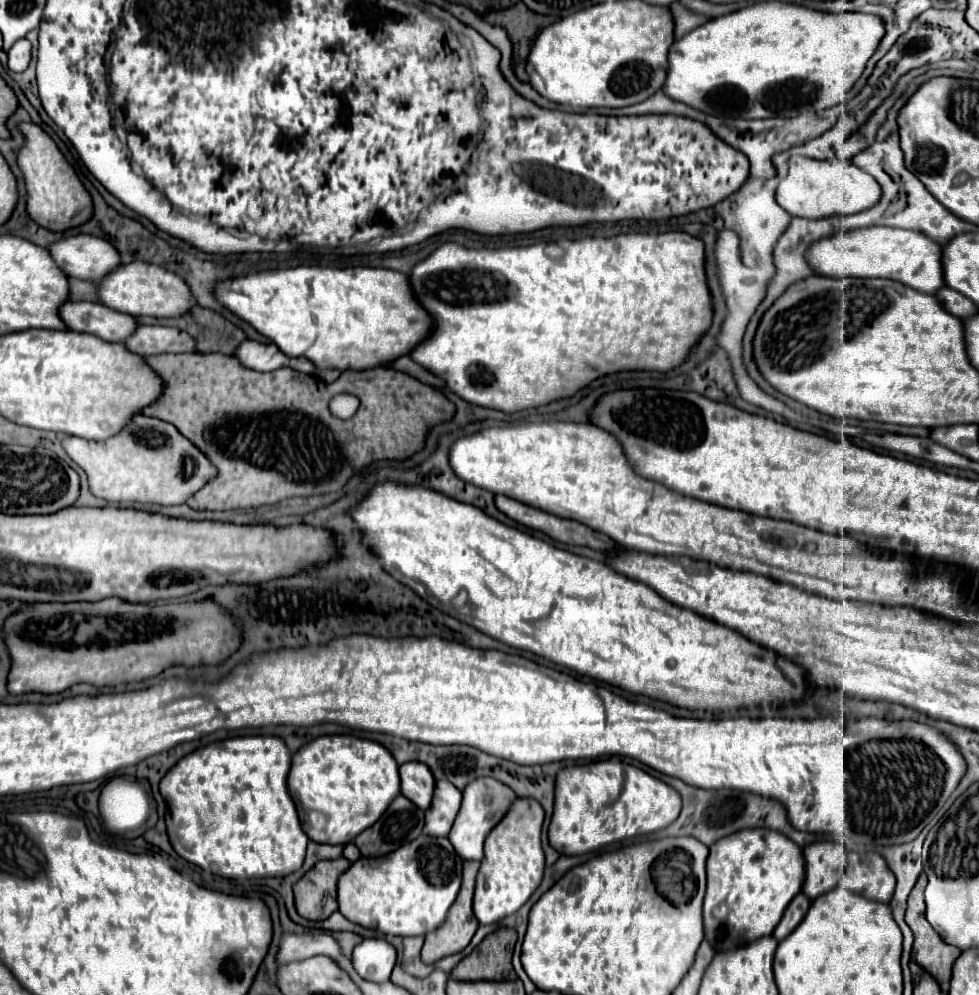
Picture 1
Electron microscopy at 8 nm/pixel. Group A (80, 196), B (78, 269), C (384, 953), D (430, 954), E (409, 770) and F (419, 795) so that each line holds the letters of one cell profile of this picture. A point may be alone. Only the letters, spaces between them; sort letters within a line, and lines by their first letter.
A
B
C
D
E F

